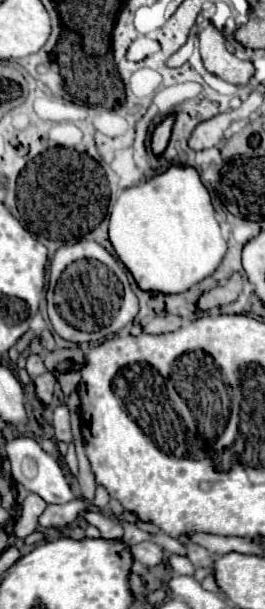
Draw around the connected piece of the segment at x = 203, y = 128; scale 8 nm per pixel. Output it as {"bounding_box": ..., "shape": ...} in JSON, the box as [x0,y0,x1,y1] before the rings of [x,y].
{"bounding_box":[188,114,232,152],"shape":[[[218,114],[214,118],[210,118],[210,120],[200,122],[194,128],[194,132],[192,132],[190,140],[188,140],[188,146],[192,150],[196,150],[196,152],[218,146],[222,142],[224,130],[230,126],[230,122],[232,122],[232,114]]]}

